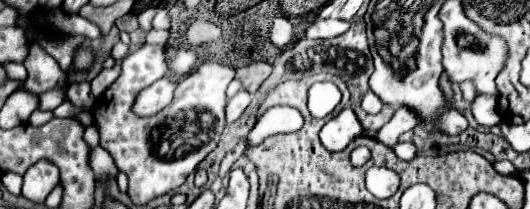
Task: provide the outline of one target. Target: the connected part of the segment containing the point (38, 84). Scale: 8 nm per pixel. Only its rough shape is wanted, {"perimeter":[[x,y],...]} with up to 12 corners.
{"perimeter":[[37,42],[23,62],[23,82],[33,94],[59,88],[67,74]]}

